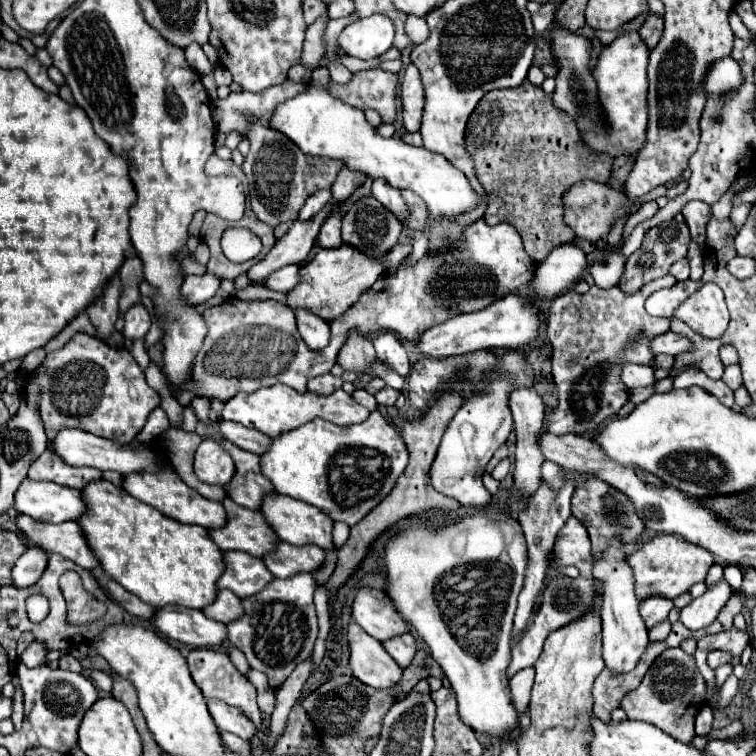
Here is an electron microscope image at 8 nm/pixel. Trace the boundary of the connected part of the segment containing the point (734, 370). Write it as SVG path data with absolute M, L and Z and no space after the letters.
M729 365L729 367L725 367L723 381L725 381L731 389L739 389L739 387L741 387L741 367L739 367L739 365Z

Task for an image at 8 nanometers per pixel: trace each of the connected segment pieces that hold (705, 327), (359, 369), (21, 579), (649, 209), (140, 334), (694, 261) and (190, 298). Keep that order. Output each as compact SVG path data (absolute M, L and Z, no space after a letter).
M713 283L701 285L687 301L677 307L677 319L687 323L703 337L721 337L729 323L723 291Z
M351 335L347 339L347 343L343 345L343 349L339 351L337 363L345 369L345 371L356 371L358 376L364 375L376 357L376 352L372 342L367 337L359 337L359 335Z
M29 547L13 567L13 585L19 589L31 587L43 575L47 567L47 555L39 547Z
M650 201L643 204L635 214L628 218L622 234L623 239L627 240L637 224L647 218L651 218L657 210L658 205L656 201Z
M133 305L127 313L125 313L125 327L123 327L123 335L131 341L135 339L143 339L145 333L151 327L151 317L147 313L147 309L143 305Z
M695 241L689 245L689 265L691 265L691 279L699 281L703 277L703 247Z
M205 273L199 277L187 275L181 285L181 299L189 305L201 305L215 295L215 291L219 289L219 283L221 281L211 273Z

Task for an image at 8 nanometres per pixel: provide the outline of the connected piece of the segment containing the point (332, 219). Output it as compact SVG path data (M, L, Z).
M335 209L327 215L323 221L323 227L319 231L319 243L321 247L339 247L341 245L341 213Z

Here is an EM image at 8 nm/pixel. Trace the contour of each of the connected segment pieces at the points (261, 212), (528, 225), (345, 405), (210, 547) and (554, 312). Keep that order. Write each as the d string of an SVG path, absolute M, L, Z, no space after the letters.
M287 79L285 83L273 85L261 93L247 93L247 91L231 93L227 99L213 101L213 121L217 125L217 131L227 133L231 129L237 129L245 133L247 139L251 141L251 151L243 163L243 171L249 181L251 207L253 213L271 227L277 227L281 221L297 219L299 209L303 207L307 195L319 189L329 189L343 167L343 163L339 163L337 159L303 155L303 151L299 151L295 143L283 137L281 131L275 131L275 127L271 127L269 123L279 103L303 93L305 89L307 89L305 83L295 83Z
M525 79L523 85L513 89L495 89L489 91L475 107L467 121L465 129L465 147L473 155L473 165L477 179L483 183L483 189L489 193L495 193L495 199L487 203L485 221L487 225L497 225L501 221L511 223L521 239L525 253L535 257L533 261L543 261L547 253L557 245L575 239L575 233L563 223L563 195L573 183L583 179L603 181L607 183L611 175L613 161L607 155L597 155L591 149L587 149L579 135L575 121L569 119L569 115L563 115L553 103L553 95L545 93L541 87L529 83Z
M277 385L277 389L259 389L251 395L237 393L223 407L223 419L237 421L245 427L255 427L269 437L275 437L281 431L289 431L293 427L299 427L301 423L307 423L315 417L321 417L321 419L337 423L337 425L353 425L353 423L365 421L367 415L369 415L369 411L365 407L361 407L343 389L337 389L335 393L321 397L321 395L315 395L315 393L309 393L309 391L297 393L293 387L287 387L287 385Z
M107 479L87 483L83 503L87 503L87 511L75 523L87 537L87 545L103 571L127 591L153 607L177 603L203 609L215 599L215 581L223 573L223 557L205 527L169 519Z
M665 275L665 277L659 277L651 283L647 283L643 289L635 291L633 295L627 295L619 287L599 289L593 285L587 293L567 291L567 293L559 295L555 301L551 301L547 333L549 333L549 341L553 345L553 357L551 357L553 369L551 371L553 371L553 381L557 385L557 405L551 409L551 413L547 417L547 431L555 433L555 435L563 435L563 433L585 435L585 433L591 433L593 429L597 429L603 421L613 417L623 407L623 403L629 397L629 389L623 387L623 381L619 379L619 367L625 365L627 361L651 365L655 355L649 351L649 339L653 335L661 335L661 333L669 331L669 319L651 317L643 307L645 299L651 293L671 287L675 283L677 283L677 279L673 275Z

